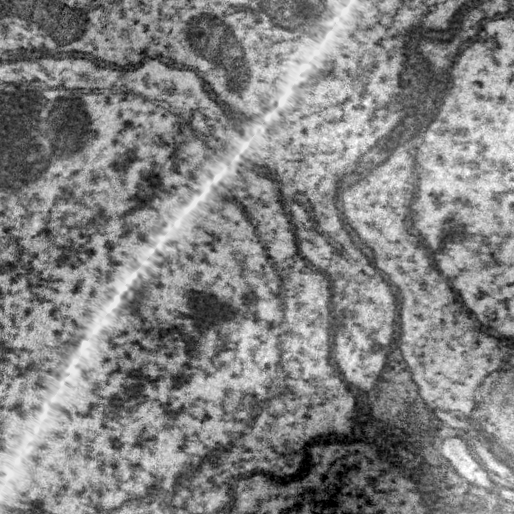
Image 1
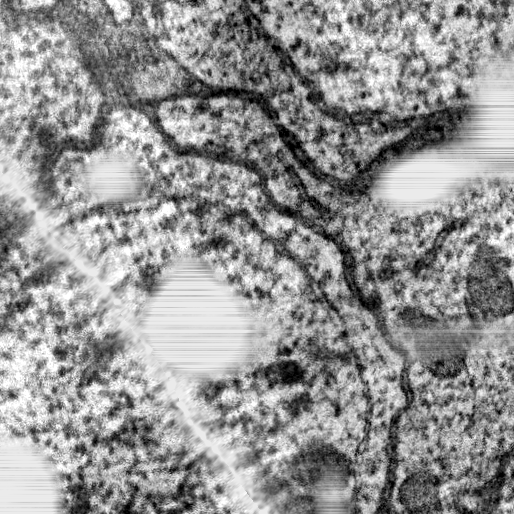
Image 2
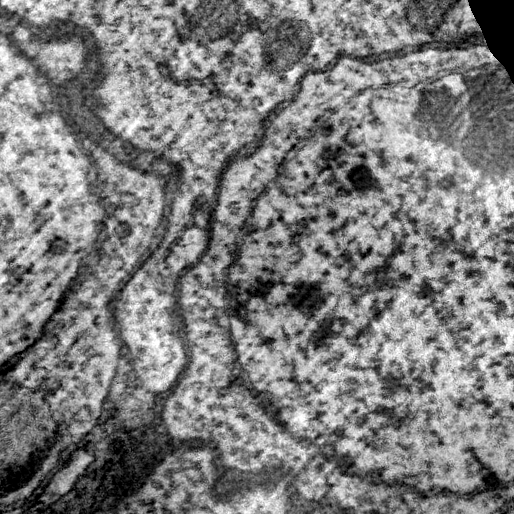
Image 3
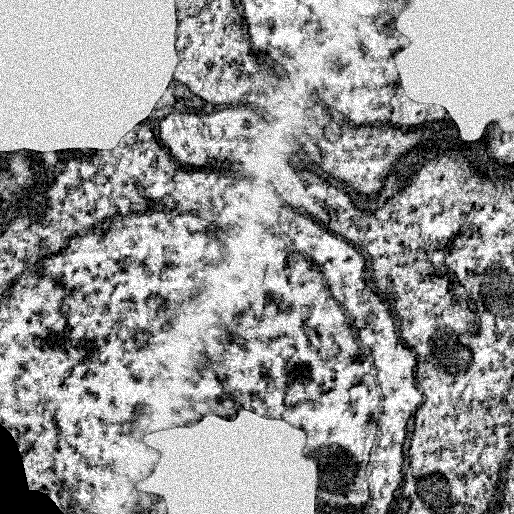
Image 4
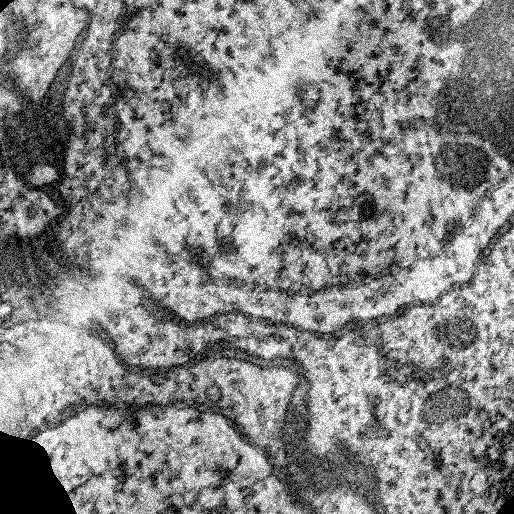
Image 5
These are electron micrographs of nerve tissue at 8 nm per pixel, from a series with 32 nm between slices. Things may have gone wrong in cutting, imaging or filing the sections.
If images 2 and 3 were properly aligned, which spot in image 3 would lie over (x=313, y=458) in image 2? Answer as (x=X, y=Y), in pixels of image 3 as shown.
(x=432, y=126)

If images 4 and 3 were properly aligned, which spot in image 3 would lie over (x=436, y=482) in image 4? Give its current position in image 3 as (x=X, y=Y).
(x=416, y=13)

